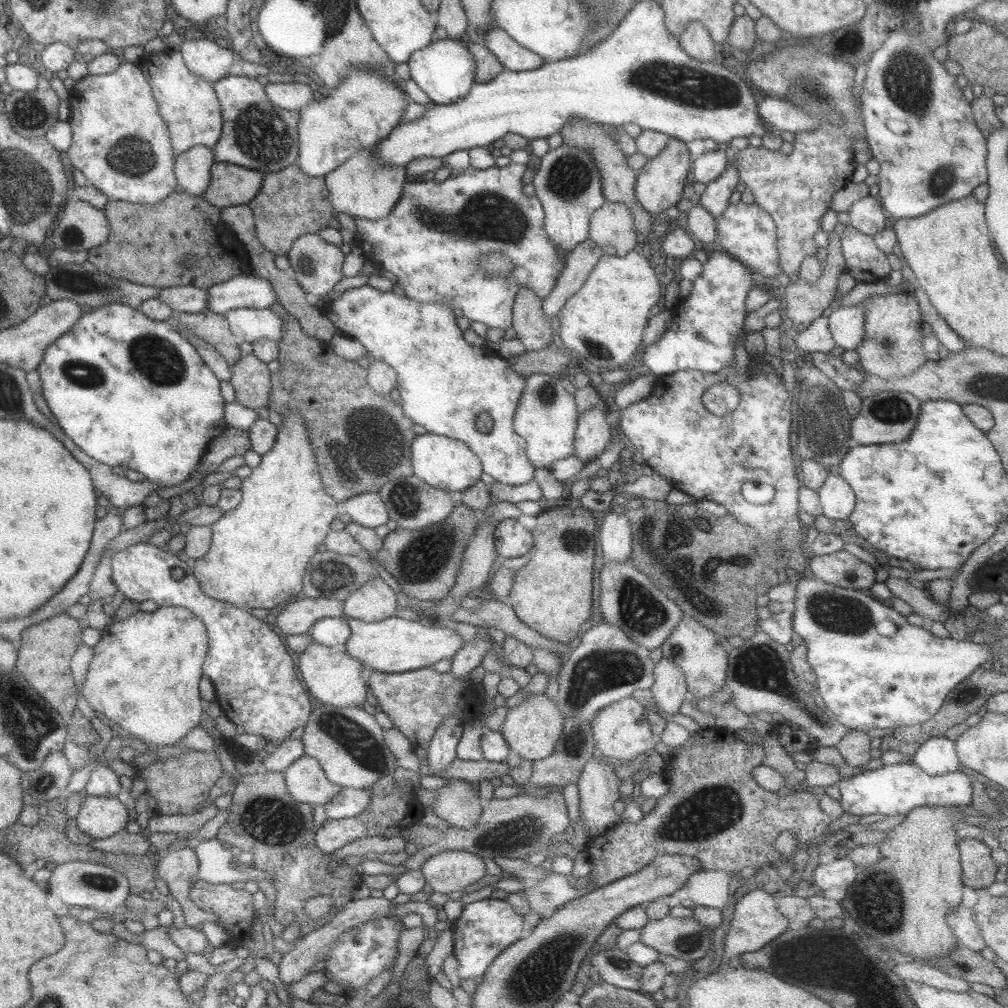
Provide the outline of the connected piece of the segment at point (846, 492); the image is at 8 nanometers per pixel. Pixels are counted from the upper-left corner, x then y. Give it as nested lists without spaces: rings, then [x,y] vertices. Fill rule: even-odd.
[[[829,473],[817,491],[822,514],[832,520],[848,520],[855,510],[856,495],[840,473]]]

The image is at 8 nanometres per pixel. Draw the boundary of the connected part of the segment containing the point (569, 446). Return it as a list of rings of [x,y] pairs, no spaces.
[[[534,373],[526,377],[526,388],[522,392],[516,414],[514,414],[513,425],[516,434],[526,439],[526,452],[530,462],[537,468],[548,468],[557,460],[574,455],[574,436],[578,422],[578,407],[575,401],[575,395],[564,389],[562,386],[562,377],[556,375],[547,375]]]

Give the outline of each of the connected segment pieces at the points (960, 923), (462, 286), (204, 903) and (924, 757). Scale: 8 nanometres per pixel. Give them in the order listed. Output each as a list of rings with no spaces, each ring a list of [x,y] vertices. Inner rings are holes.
[[[964,885],[960,906],[946,914],[946,923],[954,931],[960,946],[966,946],[976,950],[976,952],[986,948],[986,942],[984,942],[984,938],[980,934],[980,928],[978,928],[978,924],[974,920],[974,910],[972,910],[972,907],[978,902],[980,892],[986,892],[994,896],[990,892],[990,886],[972,888],[971,886]]]
[[[509,163],[507,166],[493,167],[478,170],[472,166],[461,171],[456,177],[448,177],[442,182],[437,182],[434,179],[429,181],[418,180],[416,182],[405,182],[402,192],[402,197],[393,212],[385,218],[380,218],[375,222],[367,219],[360,219],[353,217],[354,223],[356,223],[356,238],[358,245],[365,253],[367,260],[373,262],[380,271],[388,270],[392,274],[396,275],[397,284],[404,289],[404,294],[410,299],[414,299],[418,302],[426,303],[430,301],[438,301],[439,303],[450,305],[450,312],[454,313],[457,317],[466,317],[474,322],[482,321],[482,324],[486,324],[490,328],[502,328],[506,330],[512,326],[513,322],[513,306],[518,290],[524,286],[524,288],[530,288],[538,298],[542,300],[548,297],[548,294],[552,292],[554,285],[556,284],[560,272],[564,270],[566,266],[565,258],[560,255],[560,251],[554,247],[554,243],[550,241],[546,231],[544,230],[545,211],[541,201],[536,196],[526,196],[522,191],[522,176],[528,166],[526,164],[514,164]],[[488,253],[504,253],[508,256],[508,259],[512,260],[512,270],[508,276],[502,276],[502,279],[496,279],[494,276],[488,276],[484,270],[482,270],[482,257],[488,255]]]
[[[197,880],[190,891],[190,898],[203,912],[216,915],[228,939],[224,944],[238,946],[251,934],[255,908],[253,894],[246,889],[233,889],[231,884],[212,884]]]
[[[946,736],[923,742],[914,754],[914,763],[930,775],[941,775],[962,770],[955,742]]]

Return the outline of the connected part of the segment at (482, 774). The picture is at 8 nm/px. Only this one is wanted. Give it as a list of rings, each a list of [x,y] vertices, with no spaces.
[[[456,757],[446,769],[442,769],[438,773],[438,776],[478,783],[482,779],[490,781],[492,778],[500,778],[503,774],[510,774],[510,764],[507,764],[506,761],[492,762],[485,758],[482,760],[460,760]]]

